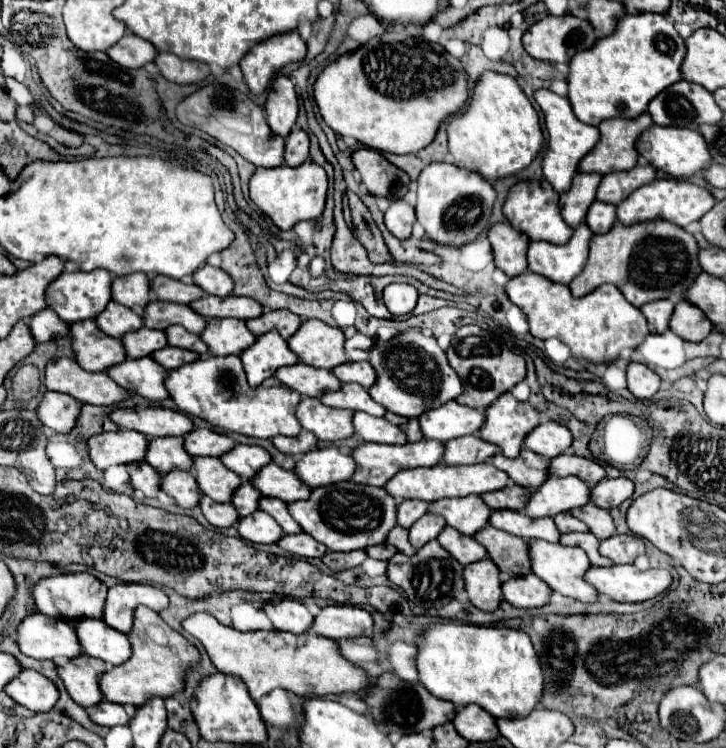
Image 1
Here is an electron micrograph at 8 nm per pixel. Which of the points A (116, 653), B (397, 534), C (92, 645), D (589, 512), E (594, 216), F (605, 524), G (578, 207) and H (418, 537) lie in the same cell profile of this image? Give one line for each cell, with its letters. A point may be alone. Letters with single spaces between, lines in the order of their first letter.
A C
B
D F
E
G
H

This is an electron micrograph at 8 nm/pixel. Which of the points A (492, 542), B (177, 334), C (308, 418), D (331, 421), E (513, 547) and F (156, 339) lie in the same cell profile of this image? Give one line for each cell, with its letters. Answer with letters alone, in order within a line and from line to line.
A E
B
C D
F

